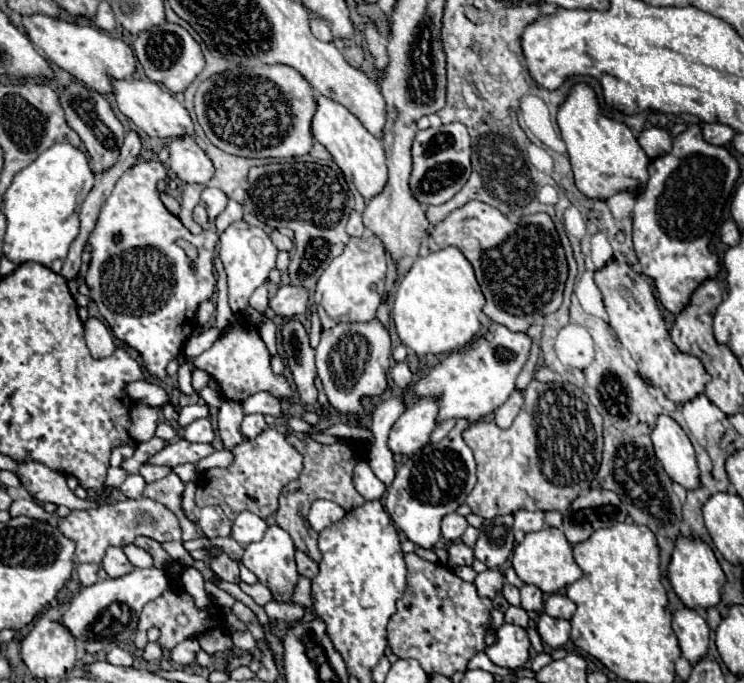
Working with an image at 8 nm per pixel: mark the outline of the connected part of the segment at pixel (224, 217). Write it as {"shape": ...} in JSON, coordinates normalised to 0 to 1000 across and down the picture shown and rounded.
{"shape":[[[308,293],[305,305],[302,305],[302,307],[292,316],[292,322],[289,322],[292,340],[294,340],[294,343],[302,340],[308,328],[313,328],[313,325],[319,325],[319,322],[324,322],[324,319],[327,319],[327,307],[324,307],[324,302],[321,302],[316,293]]]}

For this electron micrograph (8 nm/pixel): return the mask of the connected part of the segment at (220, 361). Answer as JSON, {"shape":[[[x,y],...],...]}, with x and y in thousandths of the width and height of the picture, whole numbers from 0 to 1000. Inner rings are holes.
{"shape":[[[332,474],[327,483],[308,477],[302,483],[302,489],[297,489],[294,498],[278,515],[273,515],[267,524],[262,524],[262,536],[281,545],[284,553],[292,556],[294,571],[297,571],[300,583],[305,583],[305,586],[324,589],[351,571],[356,571],[372,583],[386,583],[391,577],[391,568],[388,568],[383,551],[370,551],[364,545],[362,527],[364,527],[364,521],[359,515],[353,498],[345,489],[345,480],[340,474]]]}

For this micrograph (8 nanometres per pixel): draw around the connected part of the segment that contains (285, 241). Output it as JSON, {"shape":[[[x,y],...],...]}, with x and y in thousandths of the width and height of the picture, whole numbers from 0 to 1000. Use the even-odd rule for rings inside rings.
{"shape":[[[367,337],[362,346],[364,346],[364,354],[367,354],[375,366],[391,366],[391,363],[394,363],[394,354],[391,354],[386,346],[380,346],[375,337]]]}

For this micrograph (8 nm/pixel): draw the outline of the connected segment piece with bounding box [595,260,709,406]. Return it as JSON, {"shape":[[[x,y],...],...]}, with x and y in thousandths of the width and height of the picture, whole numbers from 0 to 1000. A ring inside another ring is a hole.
{"shape":[[[819,381],[810,392],[800,395],[800,416],[810,430],[813,454],[819,460],[819,477],[827,483],[832,501],[856,530],[862,551],[883,562],[891,577],[910,594],[945,574],[953,551],[937,521],[915,515],[899,495],[875,416],[862,401],[856,401],[851,389],[835,387],[829,381]]]}

